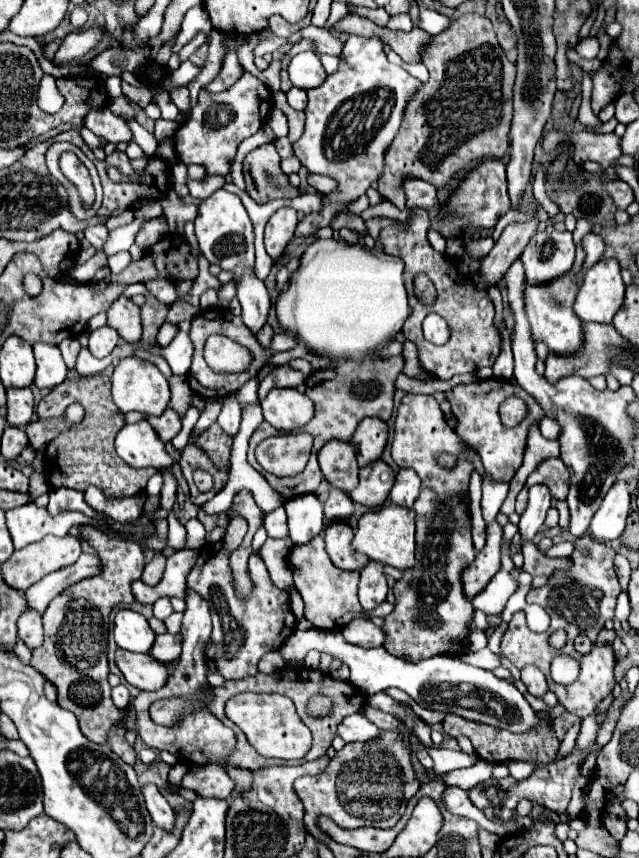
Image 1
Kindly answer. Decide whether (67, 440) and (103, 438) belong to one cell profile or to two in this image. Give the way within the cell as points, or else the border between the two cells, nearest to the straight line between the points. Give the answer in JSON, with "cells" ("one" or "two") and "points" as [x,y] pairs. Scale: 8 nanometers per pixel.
{"cells":"one","points":[[85,442]]}

